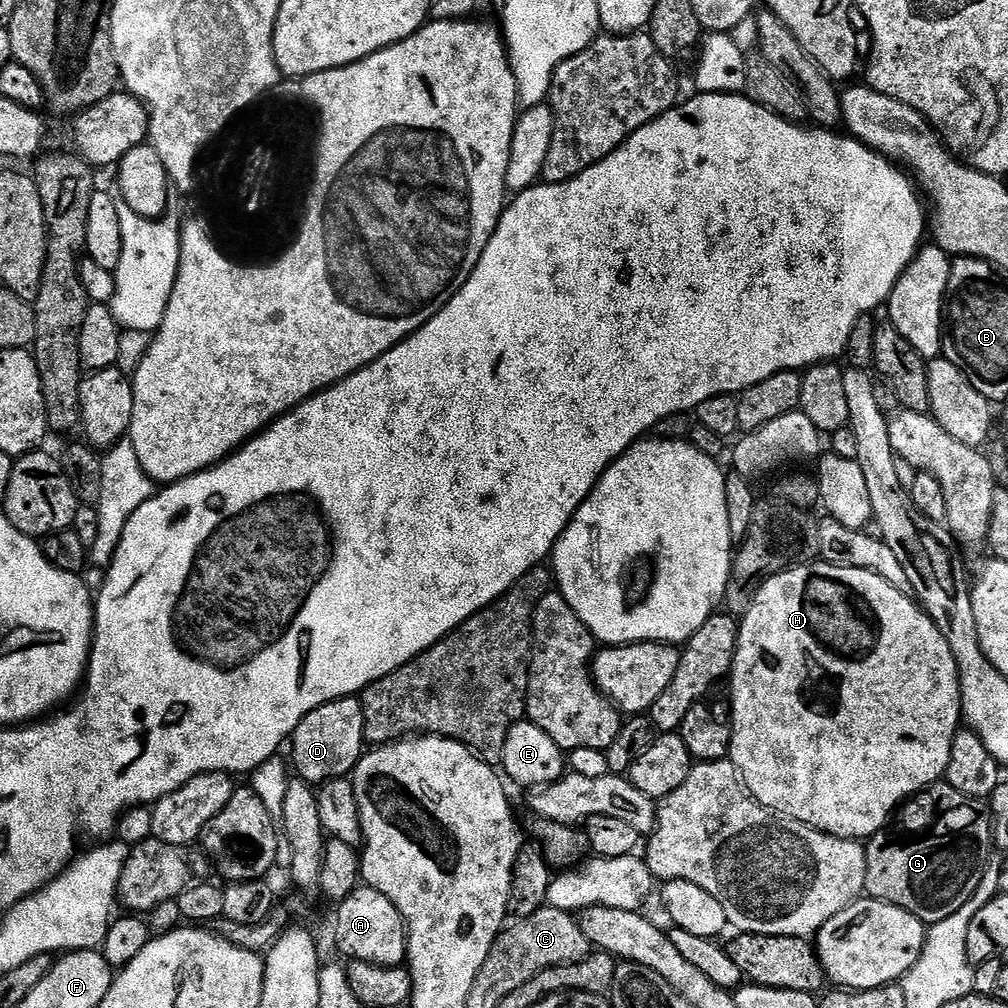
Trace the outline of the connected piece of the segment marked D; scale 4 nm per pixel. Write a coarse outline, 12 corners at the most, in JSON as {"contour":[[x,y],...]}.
{"contour":[[359,699],[310,710],[290,737],[309,786],[343,780],[366,751]]}

